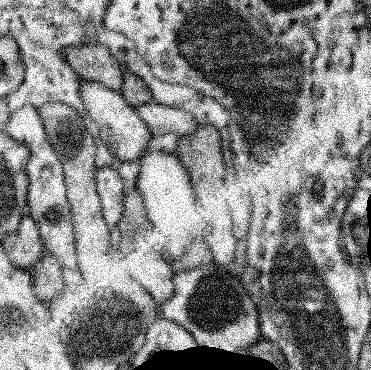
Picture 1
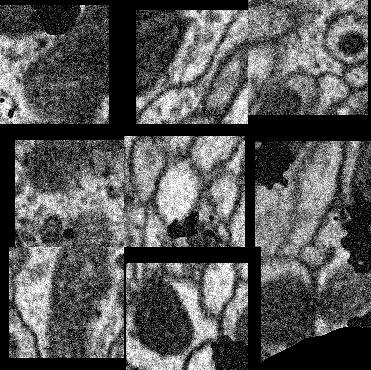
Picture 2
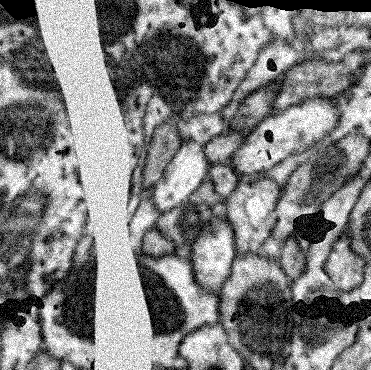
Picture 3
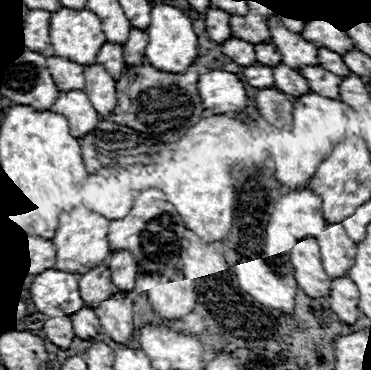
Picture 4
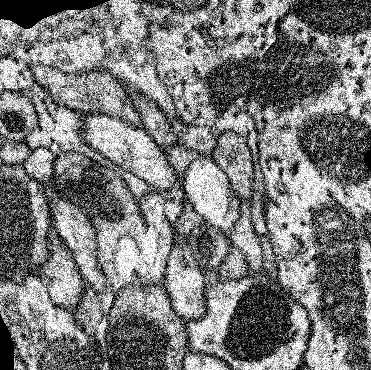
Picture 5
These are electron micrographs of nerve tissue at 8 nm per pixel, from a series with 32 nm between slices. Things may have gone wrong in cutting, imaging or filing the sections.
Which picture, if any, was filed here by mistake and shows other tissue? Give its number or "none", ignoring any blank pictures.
4

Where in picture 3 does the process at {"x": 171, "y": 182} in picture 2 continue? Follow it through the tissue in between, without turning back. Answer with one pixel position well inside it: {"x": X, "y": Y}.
{"x": 184, "y": 171}

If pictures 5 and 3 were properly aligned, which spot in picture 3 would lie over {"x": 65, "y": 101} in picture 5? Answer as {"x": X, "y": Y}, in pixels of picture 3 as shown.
{"x": 351, "y": 82}

